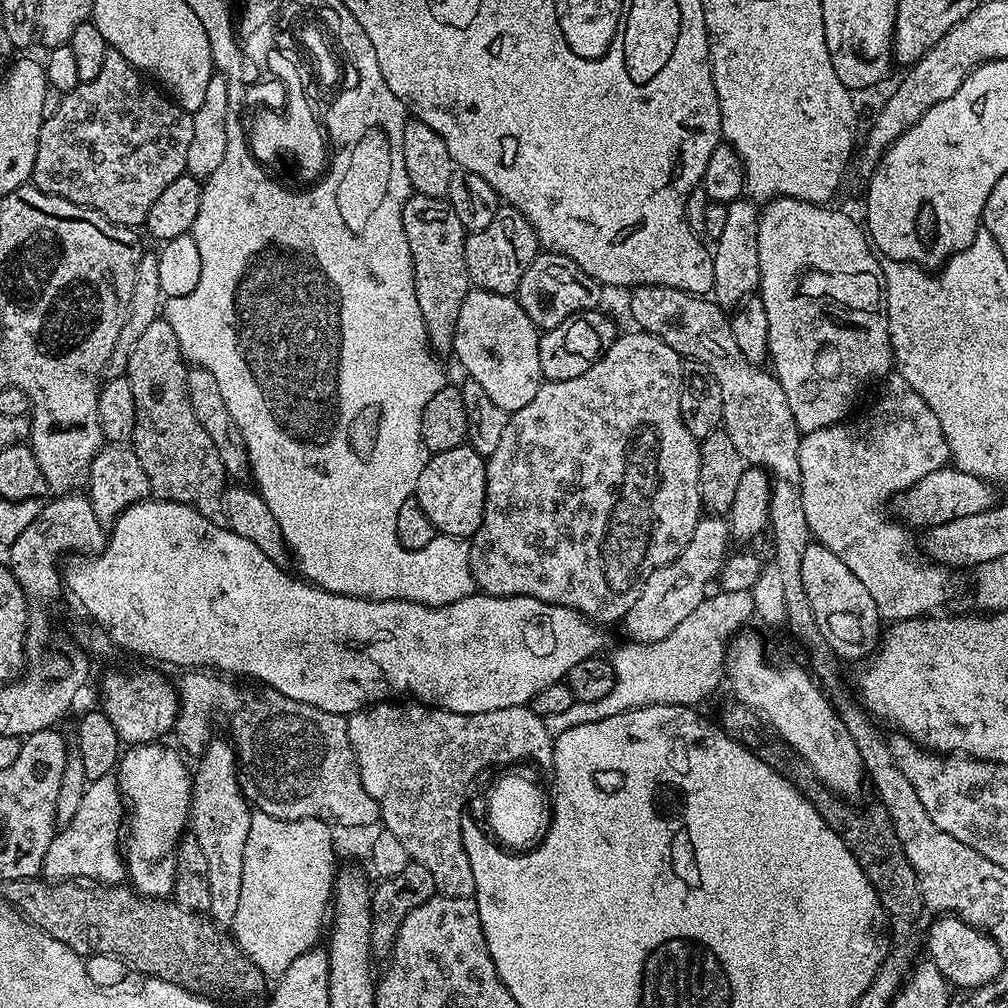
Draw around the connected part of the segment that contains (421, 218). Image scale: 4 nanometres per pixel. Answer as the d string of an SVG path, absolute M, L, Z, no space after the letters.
M426 194L408 197L402 210L402 226L406 230L406 242L410 242L414 290L418 310L422 310L428 346L437 354L451 353L454 326L458 326L458 310L462 310L462 302L470 290L464 249L465 228L447 199L430 198Z

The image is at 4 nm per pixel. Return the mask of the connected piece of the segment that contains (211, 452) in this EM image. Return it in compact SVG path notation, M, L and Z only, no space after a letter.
M158 318L146 326L130 350L126 375L130 390L134 390L134 434L130 446L138 454L138 462L142 462L142 470L146 470L151 495L156 500L184 504L203 516L215 517L224 502L226 473L210 434L194 418L186 386L188 368L180 353L178 334L174 334L168 320Z

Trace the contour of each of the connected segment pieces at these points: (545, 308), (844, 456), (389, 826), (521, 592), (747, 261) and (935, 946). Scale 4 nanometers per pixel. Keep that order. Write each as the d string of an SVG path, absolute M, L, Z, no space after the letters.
M544 250L534 258L534 262L530 262L530 266L526 266L526 270L522 274L522 282L518 282L514 295L522 306L522 310L526 310L526 314L530 314L530 322L534 322L536 327L541 330L547 330L566 322L566 318L599 309L601 307L600 292L602 292L600 283L594 278L590 278L590 274L586 274L586 270L582 270L582 266L578 266L578 262L574 262L568 256L563 256L560 252Z
M889 375L879 388L872 409L865 416L857 415L847 422L801 435L798 466L802 466L802 510L806 510L809 533L850 566L854 578L858 578L870 598L874 598L885 621L915 620L943 609L940 607L952 592L950 572L935 562L919 564L912 557L912 536L908 533L911 531L903 523L891 524L884 517L883 508L897 492L905 492L914 482L926 478L926 474L945 467L950 460L948 443L934 410L926 406L926 398L922 398L906 378Z
M381 702L348 716L350 746L354 746L362 784L368 794L376 797L383 827L394 834L402 846L406 846L409 861L424 864L426 870L434 874L437 893L442 896L475 897L474 873L470 870L470 858L466 858L460 833L460 819L466 815L464 795L468 787L469 792L473 787L472 779L491 764L512 764L515 760L527 762L532 756L547 762L549 725L545 717L534 714L531 707L522 704L506 706L506 710L454 714L444 720L444 752L432 752L432 707L419 702L396 703L400 702Z
M631 330L617 335L616 341L606 350L600 360L586 370L586 374L578 374L578 378L550 380L541 383L538 394L522 410L511 413L506 422L506 431L494 449L494 454L486 458L486 498L484 499L484 517L482 526L470 538L468 553L470 554L470 570L475 587L489 596L529 596L538 598L547 604L557 604L573 608L581 612L597 625L605 626L611 620L623 621L625 614L634 606L644 579L654 570L666 566L676 560L682 550L686 550L686 542L690 542L690 534L694 534L694 526L702 515L702 505L698 494L698 470L700 469L700 445L686 430L680 413L680 379L682 357L676 353L662 338L652 336L643 330Z
M741 198L734 201L726 210L726 226L714 242L710 292L716 303L725 310L735 308L740 301L753 295L759 289L758 222L760 214L761 209L751 199Z
M944 914L933 920L936 921L928 928L926 956L938 966L938 970L942 970L949 985L960 990L986 986L986 982L994 982L994 978L1005 971L1006 957L987 932L962 922L956 916Z

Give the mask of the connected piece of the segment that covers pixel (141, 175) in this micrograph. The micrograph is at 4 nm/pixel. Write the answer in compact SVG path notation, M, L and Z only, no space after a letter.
M109 50L98 78L85 80L74 90L63 93L58 110L44 118L38 134L31 183L46 194L66 198L102 214L110 222L135 229L136 224L143 225L147 221L150 206L154 206L162 190L185 175L190 138L194 138L192 113L153 87L140 69L122 58L122 54Z

